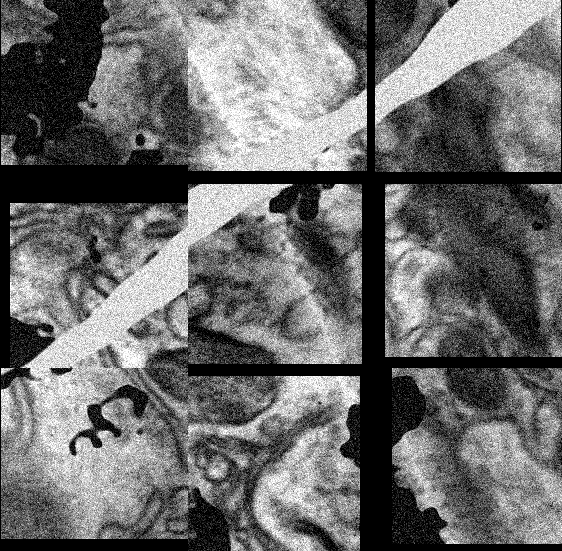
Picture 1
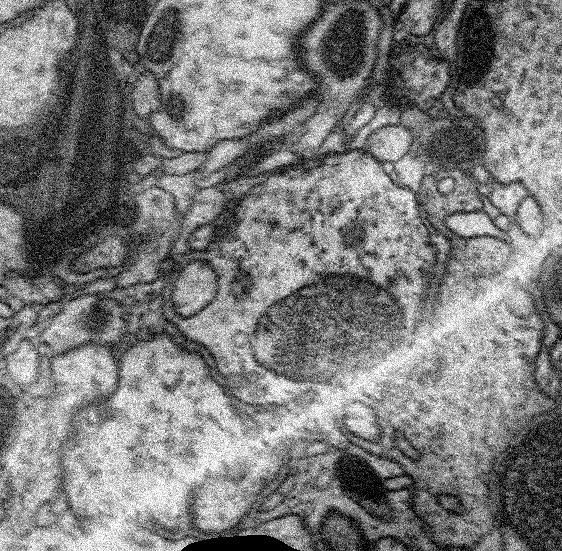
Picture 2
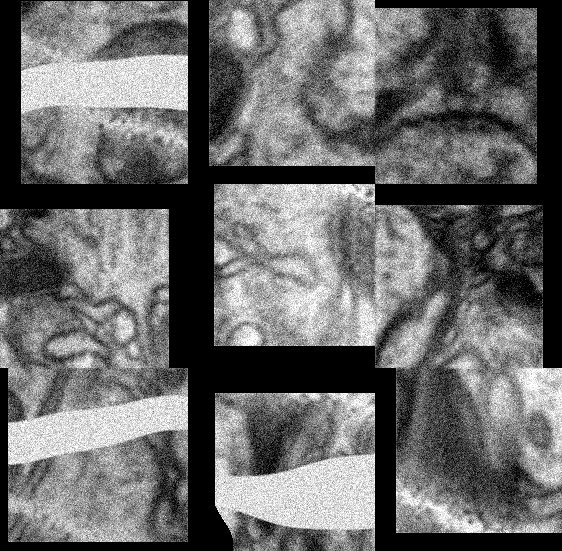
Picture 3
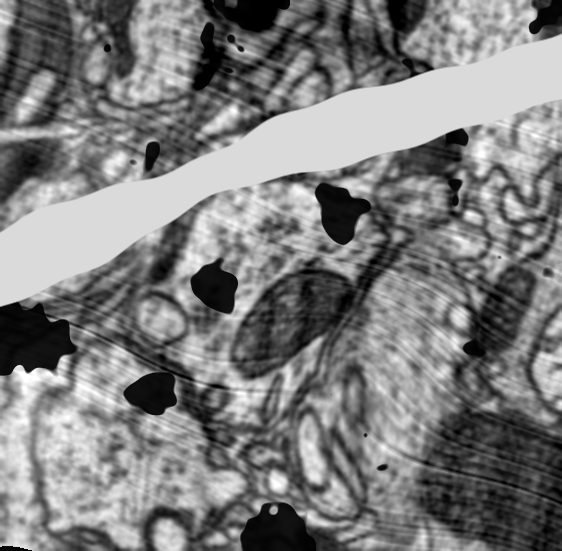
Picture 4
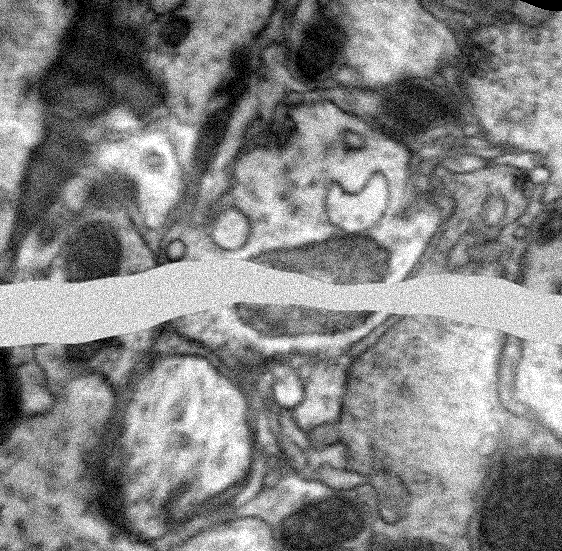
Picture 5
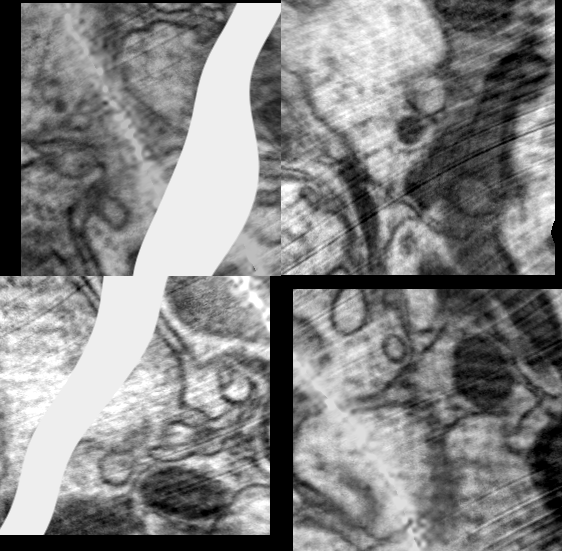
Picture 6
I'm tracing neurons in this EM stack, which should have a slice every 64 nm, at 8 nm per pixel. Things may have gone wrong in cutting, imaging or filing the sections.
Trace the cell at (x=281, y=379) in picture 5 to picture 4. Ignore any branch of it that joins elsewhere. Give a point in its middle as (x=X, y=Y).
(x=259, y=456)

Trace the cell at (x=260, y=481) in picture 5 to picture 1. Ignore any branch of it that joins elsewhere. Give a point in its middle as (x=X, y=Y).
(x=256, y=548)

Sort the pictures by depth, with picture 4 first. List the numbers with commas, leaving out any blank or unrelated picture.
4, 2, 3, 1, 6, 5

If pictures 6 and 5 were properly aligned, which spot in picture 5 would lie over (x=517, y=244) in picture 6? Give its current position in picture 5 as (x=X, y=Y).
(x=22, y=137)

